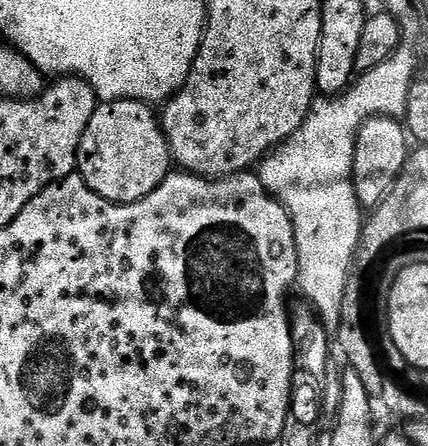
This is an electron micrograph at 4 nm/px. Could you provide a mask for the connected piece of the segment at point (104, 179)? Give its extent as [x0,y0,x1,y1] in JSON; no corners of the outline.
[76,100,174,204]

